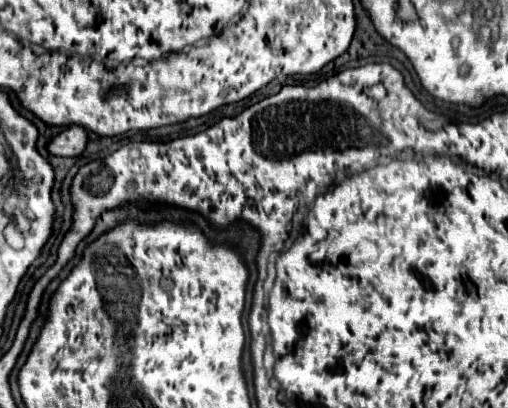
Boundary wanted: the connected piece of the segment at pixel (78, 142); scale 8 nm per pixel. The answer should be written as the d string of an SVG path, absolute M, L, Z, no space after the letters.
M68 126L54 136L46 150L54 156L80 156L86 146L86 130L82 126Z

